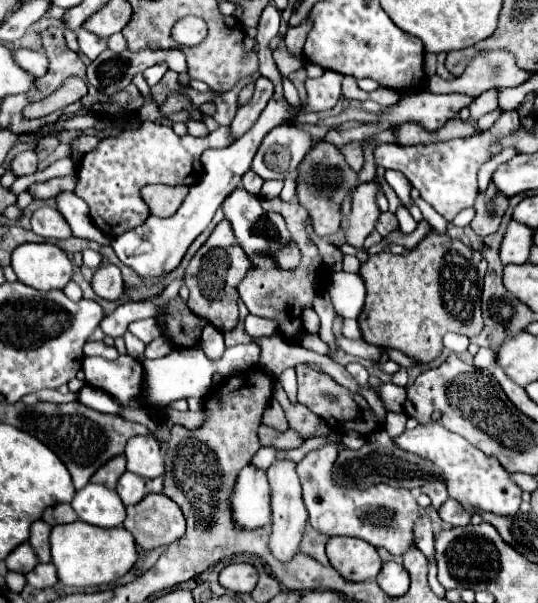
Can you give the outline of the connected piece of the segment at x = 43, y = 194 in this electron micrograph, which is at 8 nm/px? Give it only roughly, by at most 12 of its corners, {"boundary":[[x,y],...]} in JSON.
{"boundary":[[51,178],[33,182],[27,192],[33,198],[53,198],[61,190],[75,190],[77,178]]}

